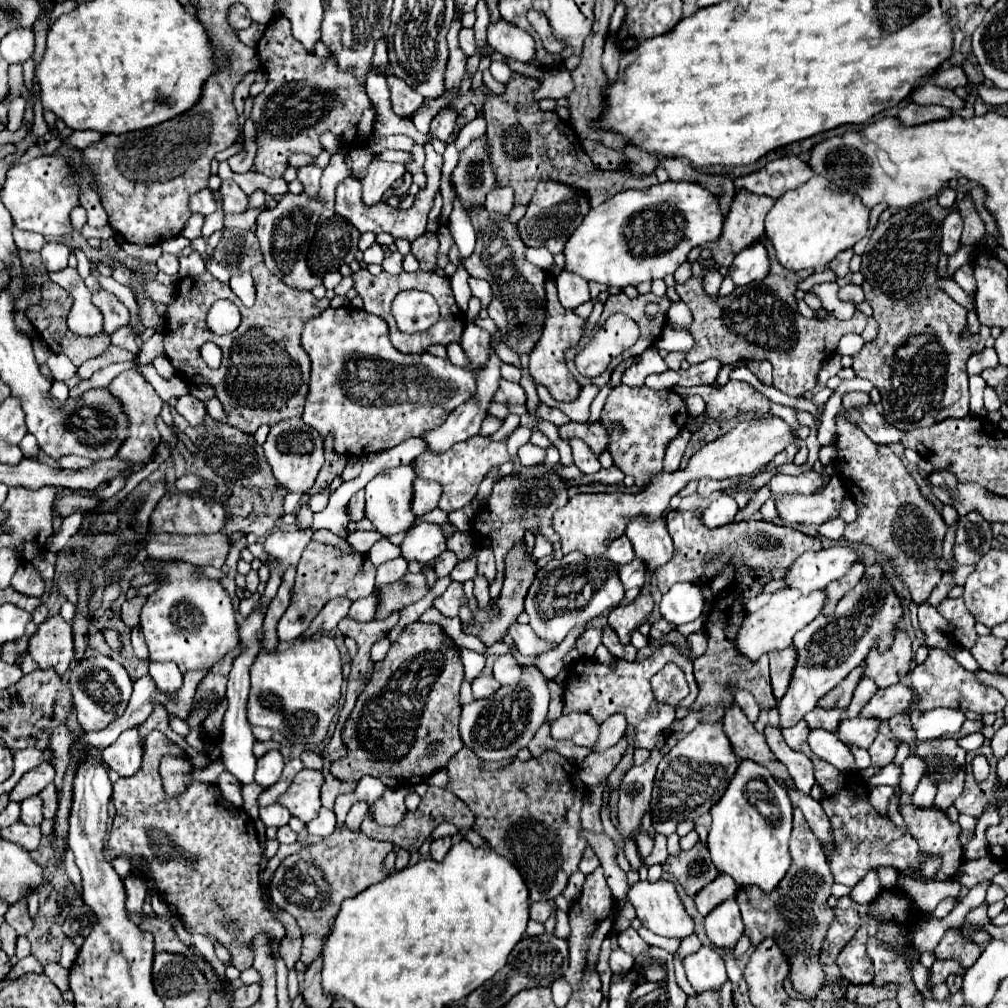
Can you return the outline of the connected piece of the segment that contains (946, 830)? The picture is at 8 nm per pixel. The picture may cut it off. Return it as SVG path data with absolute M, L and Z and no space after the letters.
M902 805L900 813L902 813L902 817L904 817L904 823L906 823L910 835L918 841L920 855L922 855L922 857L936 855L936 857L942 859L942 865L940 865L938 873L934 875L934 879L920 875L916 869L904 869L904 873L906 873L908 877L912 877L912 879L918 879L918 881L948 881L948 879L952 879L952 877L958 873L960 865L964 863L964 855L962 855L964 849L962 849L962 843L958 841L958 835L960 835L960 831L962 831L960 825L958 825L956 821L950 821L950 819L946 817L946 813L940 811L940 809L936 809L936 807L920 809L920 807L914 807L914 805Z

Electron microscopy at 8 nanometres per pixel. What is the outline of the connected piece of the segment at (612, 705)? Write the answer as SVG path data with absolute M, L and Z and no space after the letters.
M698 631L688 635L688 645L692 647L692 659L682 657L682 653L666 643L662 647L658 647L648 659L640 659L634 663L626 663L626 661L618 661L616 667L608 667L602 665L594 659L580 659L572 665L570 669L570 677L564 685L564 713L570 711L580 711L580 713L588 713L594 717L594 721L600 725L602 721L606 721L610 715L614 713L622 713L628 719L628 725L634 727L634 749L644 747L644 749L652 749L660 737L662 731L666 731L672 723L674 723L674 707L670 705L660 705L654 699L654 693L650 689L650 679L652 675L656 675L666 663L676 663L680 665L680 669L686 675L686 681L690 685L690 693L688 693L688 703L684 703L684 707L690 707L698 695L698 685L694 681L692 675L692 663L696 657L700 657L706 651L706 633Z

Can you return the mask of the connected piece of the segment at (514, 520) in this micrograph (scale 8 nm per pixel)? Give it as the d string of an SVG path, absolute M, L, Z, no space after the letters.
M522 467L516 477L508 475L506 479L494 485L492 497L488 499L488 507L478 513L472 525L472 537L476 547L492 549L496 555L496 579L490 583L492 599L502 589L502 563L506 551L510 551L510 547L518 543L518 539L524 539L526 529L542 533L552 543L558 541L558 533L552 529L552 517L558 507L564 507L568 503L566 491L566 479L562 479L560 475L556 475L554 469L548 467Z

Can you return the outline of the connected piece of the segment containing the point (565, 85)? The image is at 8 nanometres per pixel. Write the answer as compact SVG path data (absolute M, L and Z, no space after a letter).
M566 67L546 69L544 83L536 91L536 99L544 99L544 97L560 99L560 97L570 95L570 89L574 89L574 83L568 81L568 69Z

